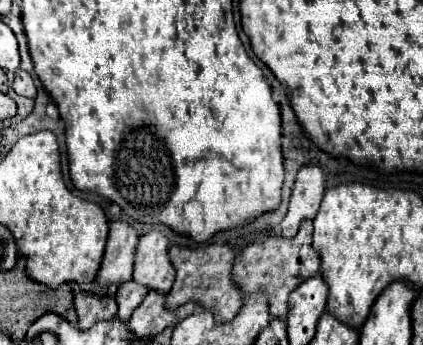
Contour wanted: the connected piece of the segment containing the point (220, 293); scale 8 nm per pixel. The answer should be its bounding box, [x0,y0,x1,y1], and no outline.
[165,242,243,324]

